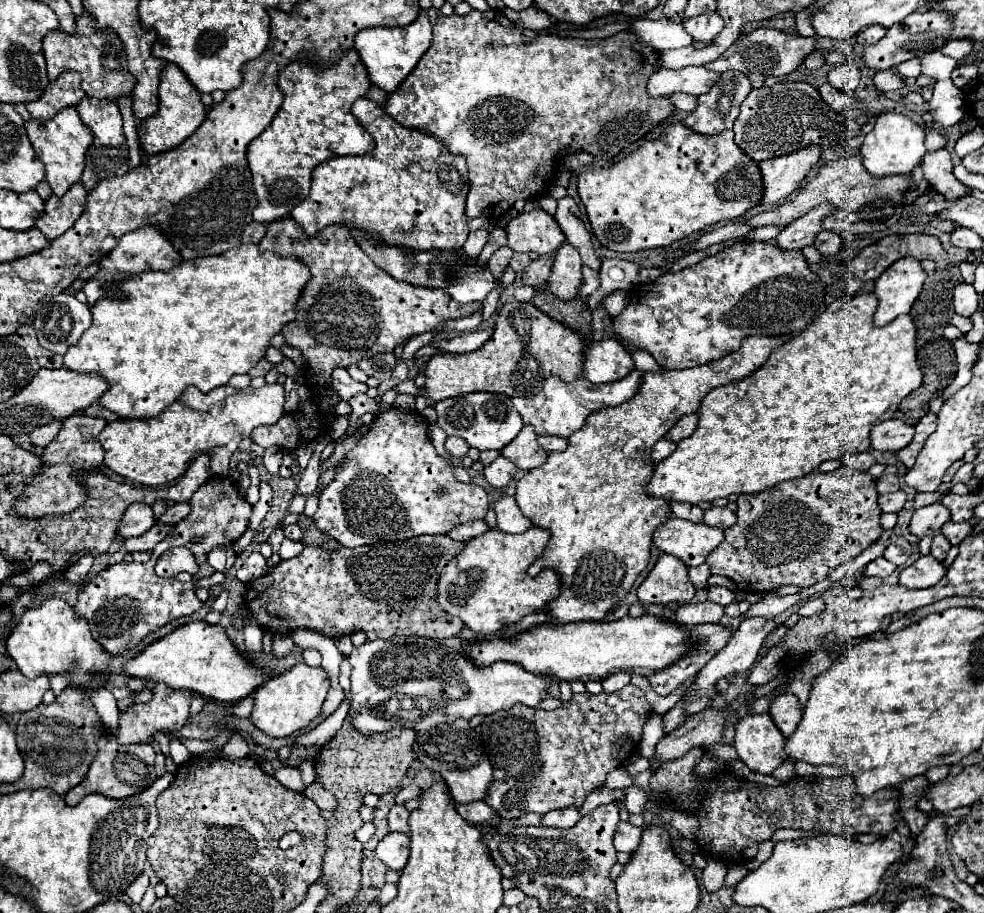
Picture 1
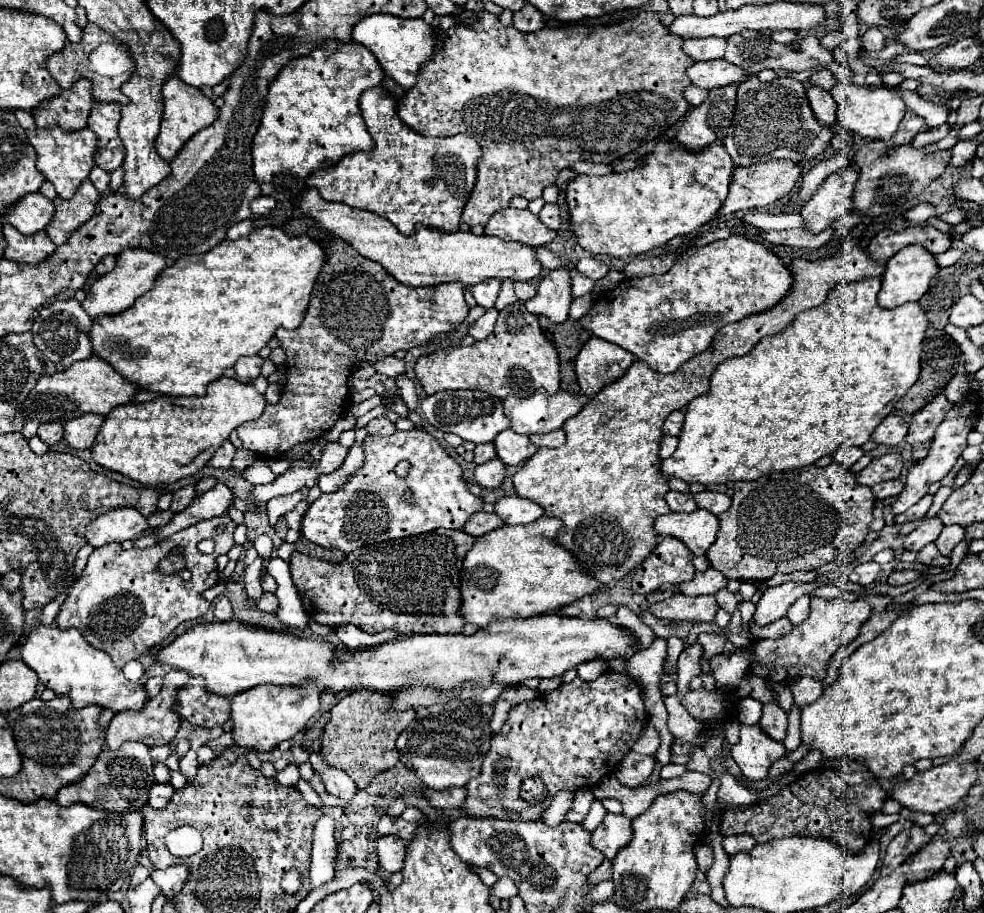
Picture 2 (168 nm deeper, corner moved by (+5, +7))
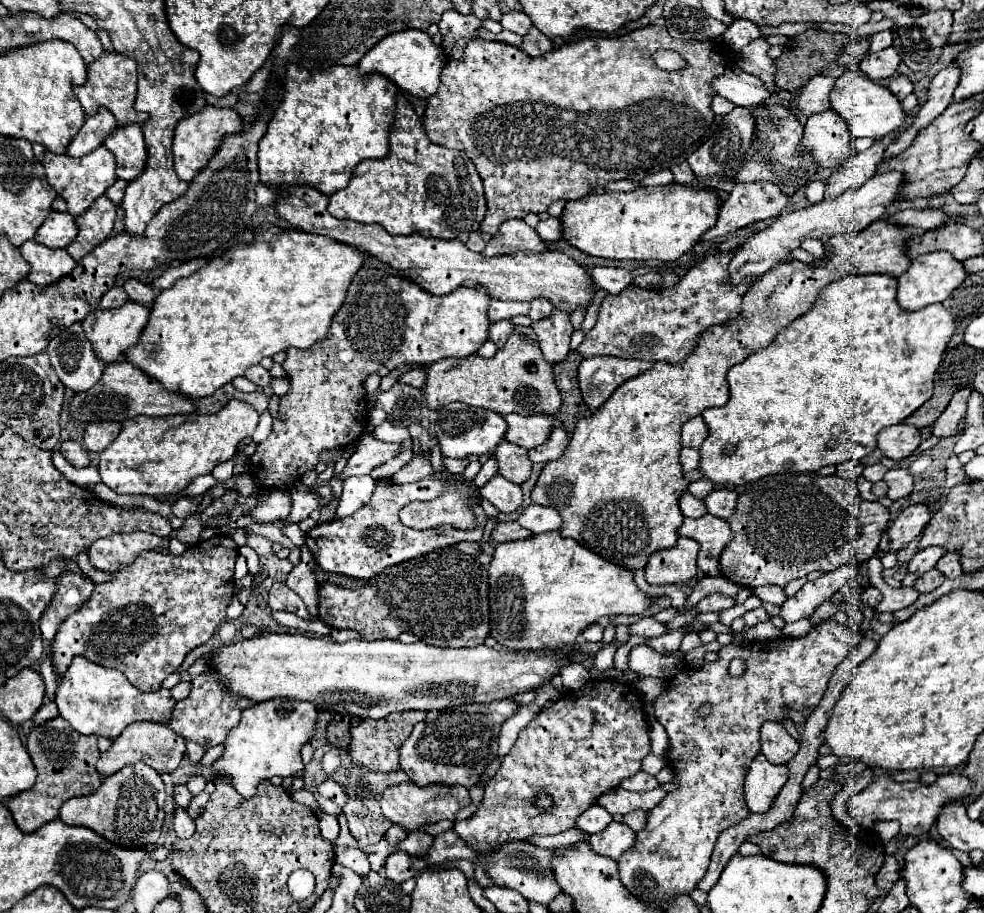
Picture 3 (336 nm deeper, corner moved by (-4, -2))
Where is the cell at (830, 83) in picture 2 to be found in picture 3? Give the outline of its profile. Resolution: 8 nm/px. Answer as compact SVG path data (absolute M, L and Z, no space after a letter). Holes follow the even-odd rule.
M818 75L818 77L812 77L808 81L808 85L802 89L802 95L798 97L798 105L796 109L800 111L800 115L814 115L814 113L822 113L826 109L830 109L830 103L828 103L828 95L834 87L834 81L832 77L824 77L824 75Z

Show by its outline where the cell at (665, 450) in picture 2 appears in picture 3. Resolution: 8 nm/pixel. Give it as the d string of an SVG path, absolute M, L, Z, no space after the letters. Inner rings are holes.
M682 449L680 453L680 463L684 471L692 471L700 465L700 451L698 449Z

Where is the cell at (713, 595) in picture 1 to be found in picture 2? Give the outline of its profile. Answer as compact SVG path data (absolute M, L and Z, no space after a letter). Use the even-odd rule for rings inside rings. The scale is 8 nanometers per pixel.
M721 588L721 590L715 594L715 600L717 600L717 604L719 604L723 610L727 610L727 612L733 612L733 610L737 608L735 594L729 592L727 588Z

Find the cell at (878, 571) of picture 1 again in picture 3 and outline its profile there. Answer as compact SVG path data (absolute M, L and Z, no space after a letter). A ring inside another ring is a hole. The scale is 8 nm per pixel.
M868 587L868 589L862 593L862 603L864 603L866 607L870 607L870 609L876 609L878 603L880 603L880 599L882 599L882 593L880 593L876 587Z

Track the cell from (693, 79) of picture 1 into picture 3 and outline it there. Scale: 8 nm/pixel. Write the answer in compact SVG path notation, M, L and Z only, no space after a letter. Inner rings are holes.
M736 65L728 67L728 71L724 71L722 77L714 79L712 87L718 95L726 97L738 107L762 105L772 95L756 75L750 75Z

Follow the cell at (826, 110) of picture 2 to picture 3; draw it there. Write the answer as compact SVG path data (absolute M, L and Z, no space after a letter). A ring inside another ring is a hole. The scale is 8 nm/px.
M832 109L820 113L820 115L812 115L808 117L806 125L804 125L804 135L800 139L800 153L810 153L812 161L820 167L826 169L838 169L852 153L854 153L854 135L848 131L844 119L840 119L838 115L834 115Z

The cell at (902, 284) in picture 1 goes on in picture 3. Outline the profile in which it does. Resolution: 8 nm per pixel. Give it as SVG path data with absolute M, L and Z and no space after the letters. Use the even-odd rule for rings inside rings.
M932 251L926 255L918 255L912 261L910 269L898 277L898 303L902 307L906 307L908 311L922 309L930 303L940 303L940 301L948 299L952 295L952 291L962 285L964 279L966 279L964 265L956 259L952 259L952 255L948 251Z

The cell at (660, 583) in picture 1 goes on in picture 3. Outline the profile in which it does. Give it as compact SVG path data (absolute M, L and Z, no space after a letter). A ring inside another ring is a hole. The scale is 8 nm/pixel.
M678 537L672 549L652 553L646 565L646 581L650 585L674 585L694 579L698 573L696 555L698 543L690 537Z

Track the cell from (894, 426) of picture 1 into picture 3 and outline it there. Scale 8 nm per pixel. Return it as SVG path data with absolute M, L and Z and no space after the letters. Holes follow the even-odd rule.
M906 423L890 425L876 435L876 443L878 443L878 449L882 451L882 455L890 457L894 461L900 461L900 459L906 459L908 455L912 455L918 449L920 441L922 441L920 429L914 425L906 425Z

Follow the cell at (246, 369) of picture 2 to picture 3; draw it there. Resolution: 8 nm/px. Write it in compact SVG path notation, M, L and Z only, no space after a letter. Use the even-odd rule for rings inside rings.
M252 365L252 367L248 367L248 369L244 371L244 377L246 377L248 381L252 381L254 385L258 385L258 387L266 387L266 385L272 381L270 373L268 373L262 365Z

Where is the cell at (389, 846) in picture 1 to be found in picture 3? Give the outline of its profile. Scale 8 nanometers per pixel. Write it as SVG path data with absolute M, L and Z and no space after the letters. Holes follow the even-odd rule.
M394 851L392 855L388 855L384 871L386 871L386 877L394 883L404 883L406 879L416 875L414 865L412 865L412 857L404 851Z

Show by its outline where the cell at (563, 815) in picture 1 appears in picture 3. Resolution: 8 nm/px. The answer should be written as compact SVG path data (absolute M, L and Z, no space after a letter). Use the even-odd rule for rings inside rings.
M592 805L590 809L586 809L578 819L576 819L576 827L582 829L584 833L592 835L592 833L598 833L602 831L604 827L608 827L608 823L612 821L612 815L600 807L600 805Z

